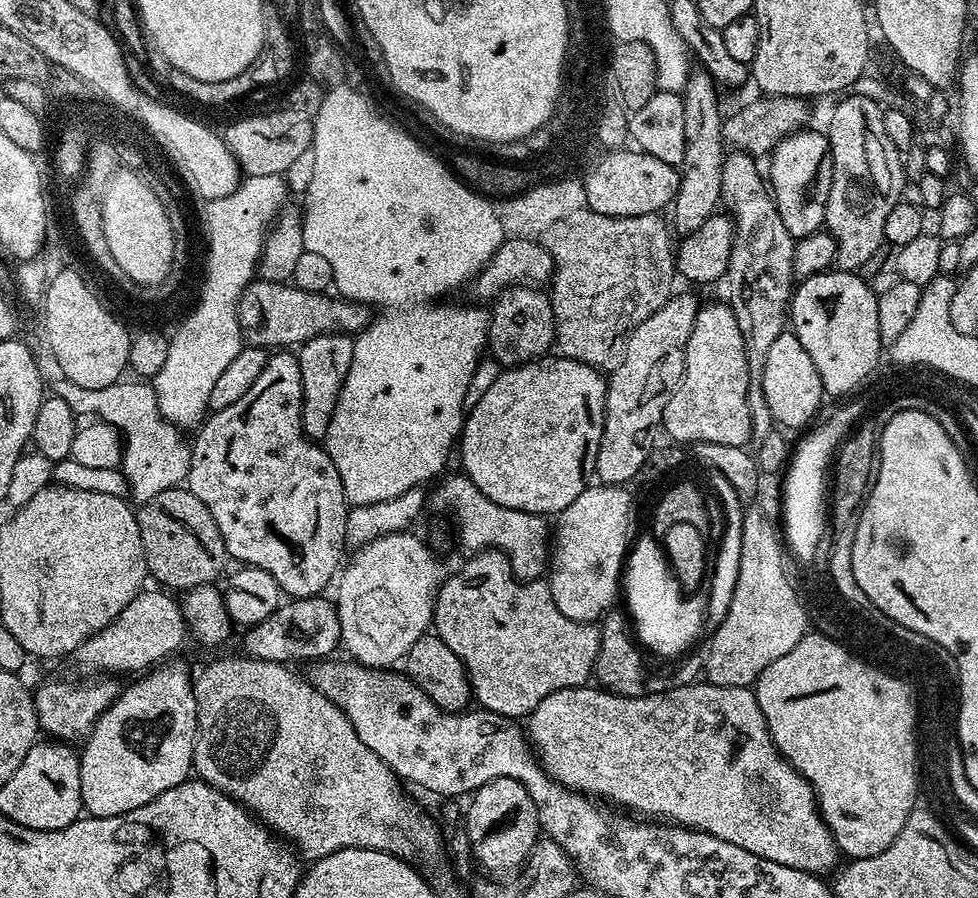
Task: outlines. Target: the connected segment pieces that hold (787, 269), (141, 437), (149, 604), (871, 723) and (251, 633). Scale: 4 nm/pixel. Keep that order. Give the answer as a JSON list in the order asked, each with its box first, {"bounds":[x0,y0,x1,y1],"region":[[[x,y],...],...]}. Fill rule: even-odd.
[{"bounds":[720,150,796,441],"region":[[[732,150],[725,155],[720,178],[720,204],[728,207],[726,212],[734,229],[730,262],[722,281],[723,299],[738,322],[738,330],[742,330],[748,363],[747,405],[751,412],[752,437],[758,441],[774,428],[769,403],[762,389],[762,370],[766,366],[770,345],[786,328],[794,291],[792,258],[796,240],[790,230],[782,226],[782,214],[778,214],[769,185],[761,169],[760,172],[756,169],[756,164],[757,161],[746,152]]]},{"bounds":[58,382,192,502],"region":[[[64,382],[58,392],[77,414],[89,412],[89,417],[109,423],[119,430],[123,436],[122,471],[132,487],[131,499],[143,502],[154,498],[154,494],[162,494],[162,490],[183,485],[187,481],[192,449],[189,441],[184,441],[185,433],[160,413],[158,398],[151,383],[124,383],[90,390]]]},{"bounds":[74,590,186,674],"region":[[[164,590],[148,591],[140,591],[130,602],[130,606],[126,606],[126,610],[122,610],[122,614],[114,618],[114,622],[107,624],[102,631],[93,634],[85,644],[76,649],[74,660],[85,668],[85,673],[140,674],[167,661],[171,652],[179,650],[184,636],[186,640],[186,625],[177,597],[172,597],[175,595]]]},{"bounds":[754,630,918,860],"region":[[[812,630],[805,634],[788,654],[783,654],[782,658],[771,662],[762,670],[760,676],[755,680],[754,691],[758,706],[768,723],[772,741],[776,744],[776,749],[815,788],[820,814],[828,824],[828,829],[831,830],[832,836],[836,840],[837,848],[845,857],[858,860],[870,858],[874,854],[882,854],[882,850],[886,850],[886,846],[890,846],[890,842],[894,842],[894,838],[898,838],[902,826],[906,826],[906,818],[917,807],[916,751],[918,751],[918,744],[913,742],[912,734],[918,730],[918,723],[916,723],[918,704],[909,704],[909,695],[905,691],[905,687],[901,687],[901,684],[896,683],[896,680],[882,676],[878,672],[869,671],[865,664],[851,657],[850,652],[839,639],[832,639]]]},{"bounds":[243,595,341,665],"region":[[[323,595],[307,596],[301,600],[295,598],[289,599],[287,602],[281,603],[280,607],[274,610],[274,614],[270,614],[270,618],[266,618],[262,622],[251,625],[247,629],[248,632],[244,636],[243,655],[257,660],[273,660],[276,664],[291,665],[292,660],[308,660],[307,662],[315,662],[331,657],[335,648],[341,647],[339,614],[335,603],[331,599],[324,600]]]}]

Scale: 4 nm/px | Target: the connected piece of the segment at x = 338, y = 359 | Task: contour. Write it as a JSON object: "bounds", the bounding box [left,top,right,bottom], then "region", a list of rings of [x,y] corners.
{"bounds":[298,332,353,441],"region":[[[323,332],[322,335],[310,338],[305,344],[299,345],[298,359],[302,370],[302,390],[304,391],[300,417],[308,439],[323,441],[353,358],[353,337],[342,332]]]}

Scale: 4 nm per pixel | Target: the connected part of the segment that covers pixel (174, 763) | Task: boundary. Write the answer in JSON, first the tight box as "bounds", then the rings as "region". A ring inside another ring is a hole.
{"bounds":[79,662,196,816],"region":[[[164,662],[125,687],[116,700],[98,718],[92,733],[79,749],[80,803],[88,816],[117,816],[138,810],[158,794],[178,786],[189,779],[193,771],[192,760],[196,746],[196,699],[194,698],[193,673],[180,664]]]}

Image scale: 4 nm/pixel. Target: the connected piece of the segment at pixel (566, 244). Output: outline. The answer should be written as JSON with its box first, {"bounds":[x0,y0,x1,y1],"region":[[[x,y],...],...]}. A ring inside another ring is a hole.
{"bounds":[543,206,674,374],"region":[[[585,206],[575,208],[543,234],[544,249],[551,254],[554,265],[550,299],[556,323],[554,344],[559,355],[569,356],[601,374],[611,374],[622,362],[624,343],[630,333],[673,295],[674,240],[665,217],[664,220],[662,217],[660,214],[607,216]]]}

